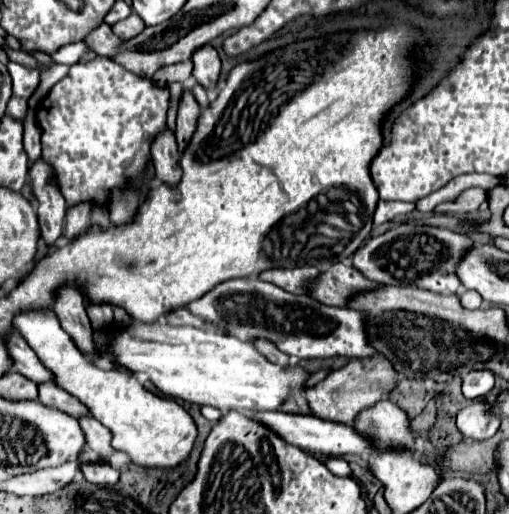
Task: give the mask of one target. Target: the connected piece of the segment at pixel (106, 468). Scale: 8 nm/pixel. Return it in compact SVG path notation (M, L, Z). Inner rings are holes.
M82 455L80 459L80 469L84 473L84 477L90 483L96 485L114 485L118 481L118 469L114 469L110 463L104 461L86 461Z

